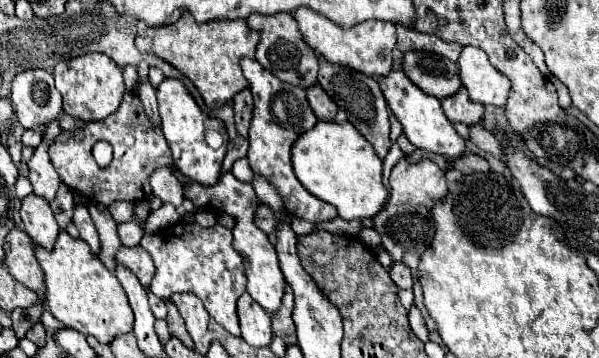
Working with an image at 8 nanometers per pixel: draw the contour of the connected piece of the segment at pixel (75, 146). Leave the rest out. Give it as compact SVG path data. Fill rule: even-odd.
M126 91L120 109L104 121L86 123L72 131L62 131L48 149L50 161L60 179L72 189L82 193L92 203L110 205L114 201L142 201L152 195L148 183L152 171L158 167L172 167L170 147L160 127L154 127L144 113L142 101L134 91ZM96 141L108 141L114 147L114 157L108 167L98 167L92 159L92 145Z

